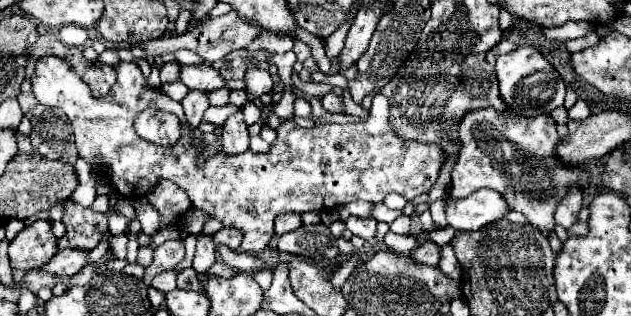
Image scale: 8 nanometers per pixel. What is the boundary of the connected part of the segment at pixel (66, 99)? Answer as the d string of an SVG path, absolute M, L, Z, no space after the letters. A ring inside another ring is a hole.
M45 56L37 62L35 74L33 74L33 94L41 104L61 108L67 118L73 124L75 132L75 144L77 152L83 160L87 160L89 166L99 164L105 172L105 178L109 184L115 186L117 194L123 198L139 198L159 182L159 178L173 180L179 184L191 198L195 208L205 210L209 216L217 216L225 226L237 226L243 230L243 244L241 248L249 254L261 254L263 250L269 248L271 228L273 220L279 214L287 212L325 212L325 210L335 210L347 202L353 200L367 200L367 202L381 202L385 200L387 194L397 192L405 200L413 200L415 196L429 192L429 188L435 184L439 170L445 162L445 154L441 146L435 146L431 142L411 142L403 140L391 130L389 122L389 98L383 94L377 94L373 100L371 116L365 122L357 124L323 124L323 126L313 126L313 128L301 128L293 120L283 120L281 126L277 128L277 140L271 144L271 150L267 154L255 154L251 150L237 154L237 156L225 156L219 152L213 160L202 163L199 160L200 154L205 146L208 146L200 131L191 132L191 129L185 124L185 114L181 108L181 102L171 100L165 92L153 90L147 86L147 78L139 74L137 64L133 62L117 62L115 66L117 72L117 82L111 88L111 92L105 98L93 98L90 94L88 85L69 68L63 58L57 56ZM147 106L157 106L161 110L173 112L181 120L181 140L173 148L163 148L155 146L151 142L145 142L139 138L133 130L133 120L139 110Z

